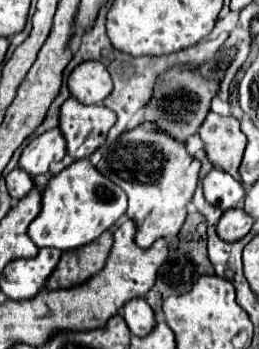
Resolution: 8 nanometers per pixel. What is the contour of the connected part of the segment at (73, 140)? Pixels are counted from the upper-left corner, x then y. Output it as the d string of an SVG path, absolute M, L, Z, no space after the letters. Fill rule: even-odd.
M73 97L61 105L59 129L67 141L67 153L73 159L89 157L101 147L113 123L115 113L105 105L83 105Z

